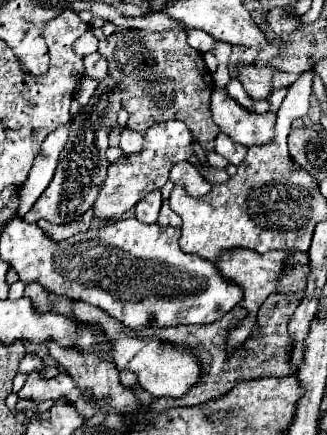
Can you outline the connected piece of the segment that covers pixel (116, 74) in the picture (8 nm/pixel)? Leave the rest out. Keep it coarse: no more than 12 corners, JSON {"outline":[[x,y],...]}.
{"outline":[[186,28],[116,30],[98,52],[130,130],[182,120],[214,150],[212,74]]}

